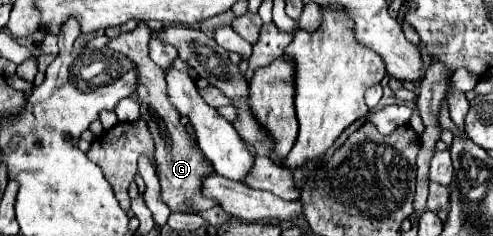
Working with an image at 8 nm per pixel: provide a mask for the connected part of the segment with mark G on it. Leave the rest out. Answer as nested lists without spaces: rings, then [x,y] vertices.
[[[142,21],[142,23],[138,23],[138,27],[134,31],[122,33],[120,37],[112,39],[108,43],[108,49],[126,55],[128,59],[132,59],[132,63],[136,63],[136,67],[140,67],[140,83],[136,85],[134,95],[136,95],[136,101],[140,105],[140,119],[144,119],[148,123],[148,129],[152,131],[152,139],[154,139],[154,147],[156,147],[154,149],[156,175],[160,179],[160,197],[174,213],[210,209],[216,203],[212,199],[202,197],[200,185],[202,185],[202,179],[208,173],[212,173],[214,169],[208,163],[204,163],[204,159],[200,157],[200,153],[192,145],[190,135],[180,125],[180,115],[170,105],[168,97],[166,97],[166,79],[164,79],[166,73],[160,67],[156,67],[152,63],[152,59],[148,57],[148,41],[150,41],[150,29]]]

